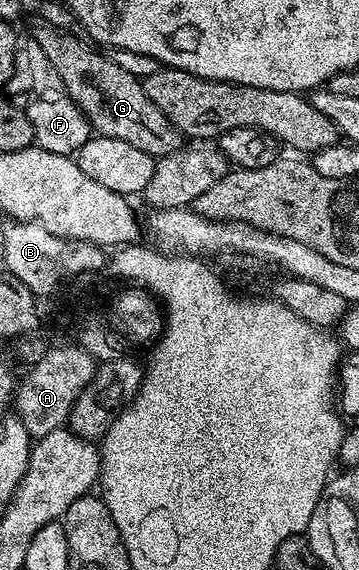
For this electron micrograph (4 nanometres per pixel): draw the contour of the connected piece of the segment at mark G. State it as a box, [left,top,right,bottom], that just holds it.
[30,23,182,158]

